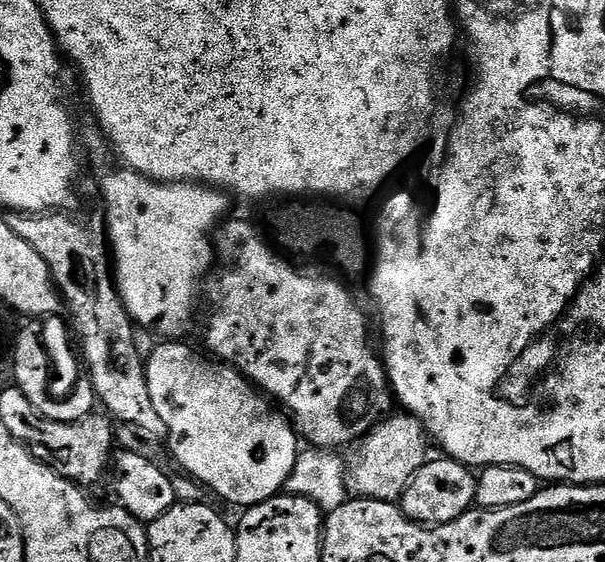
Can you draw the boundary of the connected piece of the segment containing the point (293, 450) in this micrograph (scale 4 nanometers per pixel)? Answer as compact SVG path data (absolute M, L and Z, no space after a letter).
M180 340L161 342L164 343L152 355L147 355L146 373L154 412L162 420L163 433L168 434L168 446L177 464L232 506L247 508L276 497L285 489L298 455L298 434L293 423L232 366L208 356L199 358Z

